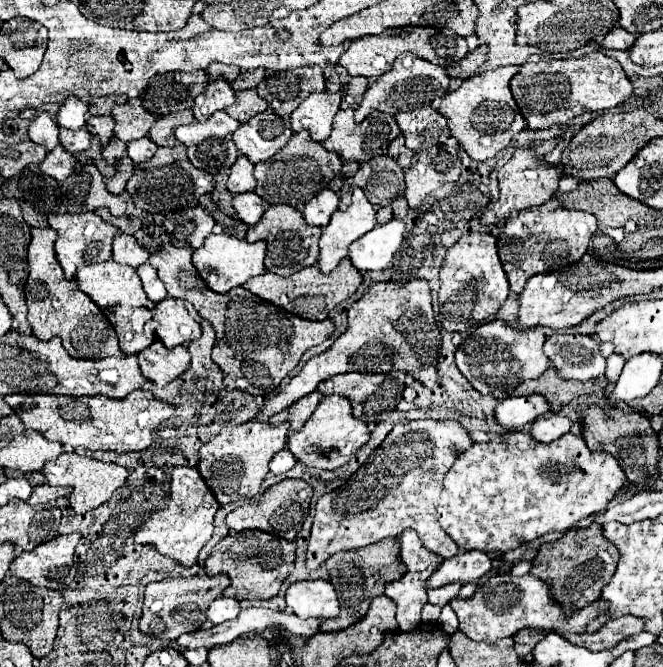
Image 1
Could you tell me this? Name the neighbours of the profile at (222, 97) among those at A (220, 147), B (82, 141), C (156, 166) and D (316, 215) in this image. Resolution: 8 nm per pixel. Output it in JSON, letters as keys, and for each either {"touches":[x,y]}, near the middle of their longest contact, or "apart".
{"A":{"touches":[209,116]},"B":"apart","C":"apart","D":"apart"}

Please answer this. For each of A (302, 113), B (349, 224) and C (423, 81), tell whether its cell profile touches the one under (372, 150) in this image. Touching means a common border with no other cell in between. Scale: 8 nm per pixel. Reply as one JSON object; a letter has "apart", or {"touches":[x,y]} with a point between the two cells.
{"A":{"touches":[331,126]},"B":"apart","C":{"touches":[369,114]}}

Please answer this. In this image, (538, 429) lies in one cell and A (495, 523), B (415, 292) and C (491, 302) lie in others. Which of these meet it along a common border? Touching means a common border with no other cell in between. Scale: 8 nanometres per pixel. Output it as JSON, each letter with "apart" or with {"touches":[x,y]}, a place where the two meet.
{"A":{"touches":[544,443]},"B":"apart","C":"apart"}

